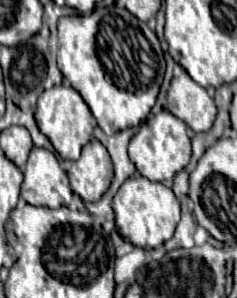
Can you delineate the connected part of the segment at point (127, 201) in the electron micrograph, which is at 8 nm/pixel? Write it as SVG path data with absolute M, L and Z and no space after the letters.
M133 176L123 182L113 198L113 212L119 234L141 248L155 248L165 244L181 220L181 205L173 190L165 188L161 182L149 182L141 176Z

